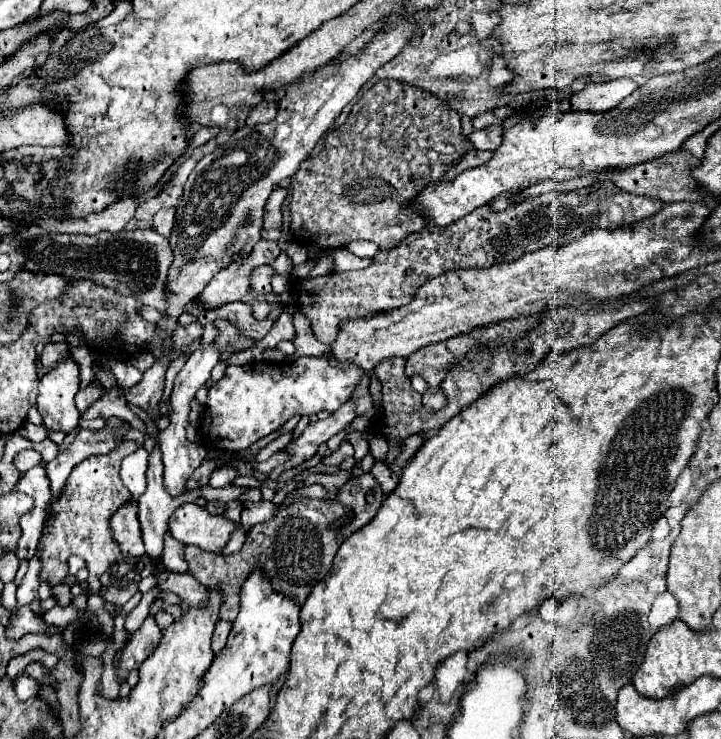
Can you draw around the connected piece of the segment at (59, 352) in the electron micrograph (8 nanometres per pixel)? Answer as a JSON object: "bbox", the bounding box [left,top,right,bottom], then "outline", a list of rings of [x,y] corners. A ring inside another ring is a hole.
{"bbox":[38,344,80,434],"outline":[[[46,344],[44,346],[44,352],[42,352],[42,358],[52,358],[52,360],[62,360],[62,364],[56,366],[56,370],[48,372],[46,376],[40,378],[40,392],[38,392],[38,412],[42,414],[42,420],[44,420],[44,426],[46,430],[52,430],[52,432],[64,432],[64,434],[70,434],[76,430],[78,426],[78,420],[80,420],[80,412],[76,410],[74,406],[74,396],[78,392],[78,366],[76,362],[70,358],[68,350],[64,344]]]}

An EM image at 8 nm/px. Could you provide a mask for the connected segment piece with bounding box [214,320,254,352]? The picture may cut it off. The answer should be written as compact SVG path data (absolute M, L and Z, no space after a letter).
M216 320L214 322L216 328L220 330L220 336L218 336L218 346L222 352L226 350L234 350L234 352L240 352L240 350L246 350L254 344L254 340L246 340L246 338L240 338L238 336L238 330L226 322L226 320Z

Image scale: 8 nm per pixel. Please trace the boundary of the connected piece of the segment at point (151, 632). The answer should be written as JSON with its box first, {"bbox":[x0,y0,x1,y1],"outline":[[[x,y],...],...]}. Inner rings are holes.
{"bbox":[118,616,162,678],"outline":[[[148,616],[144,620],[144,624],[126,642],[126,648],[124,648],[124,654],[120,660],[118,678],[126,678],[126,674],[132,668],[138,668],[154,652],[154,648],[158,646],[160,640],[162,640],[162,628],[154,620],[154,616]]]}

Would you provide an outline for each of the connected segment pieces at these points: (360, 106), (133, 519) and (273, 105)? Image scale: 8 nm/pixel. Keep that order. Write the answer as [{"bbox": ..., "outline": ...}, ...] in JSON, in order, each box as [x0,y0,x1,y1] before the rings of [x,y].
[{"bbox":[290,80,474,250],"outline":[[[386,80],[386,82],[378,82],[374,84],[362,98],[358,98],[358,102],[352,106],[346,122],[334,130],[328,130],[326,134],[326,140],[324,140],[324,148],[322,152],[316,156],[316,158],[308,158],[300,164],[300,170],[290,178],[290,188],[292,188],[292,196],[290,196],[290,230],[294,232],[294,236],[306,236],[306,242],[316,242],[322,250],[328,250],[328,248],[340,248],[340,246],[346,246],[348,242],[352,240],[370,240],[374,244],[378,244],[380,250],[394,250],[394,246],[398,246],[398,242],[402,242],[402,238],[418,232],[418,230],[424,230],[428,226],[428,218],[414,210],[412,208],[412,202],[414,198],[418,198],[418,194],[434,184],[434,182],[440,182],[446,178],[446,172],[450,172],[454,168],[456,162],[462,160],[464,154],[472,152],[474,146],[472,142],[462,134],[462,126],[460,126],[460,114],[456,110],[450,110],[450,106],[446,102],[442,102],[436,94],[430,94],[418,86],[406,86],[402,82],[392,82],[392,80]]]},{"bbox":[110,500,142,556],"outline":[[[134,500],[126,502],[118,514],[110,518],[110,526],[114,532],[114,538],[118,540],[122,552],[130,556],[142,556],[142,528],[138,526],[138,504]]]},{"bbox":[246,99,279,126],"outline":[[[279,99],[276,102],[263,100],[259,105],[251,110],[246,125],[255,126],[259,123],[266,123],[274,120],[279,111]]]}]

